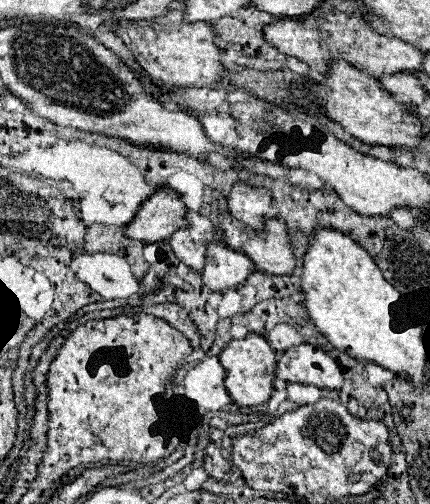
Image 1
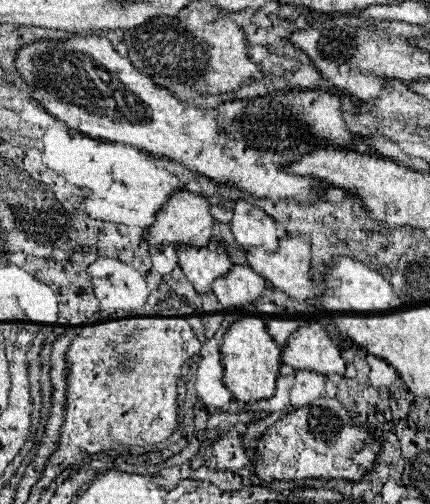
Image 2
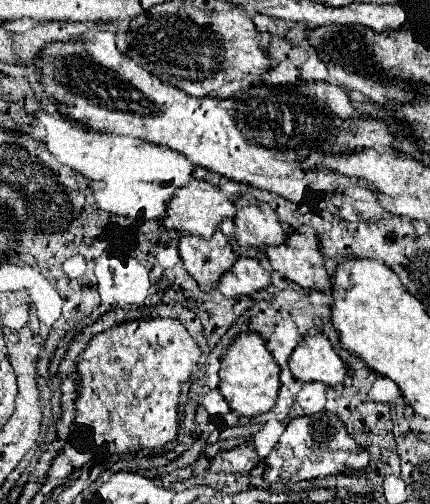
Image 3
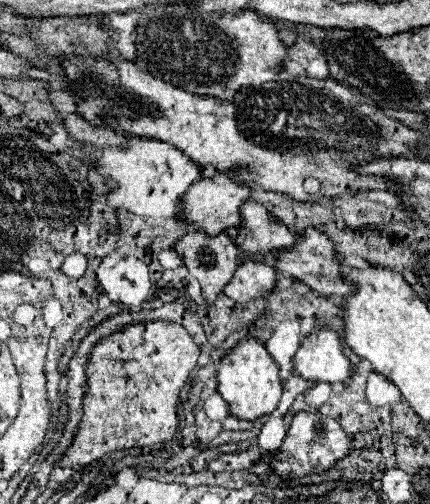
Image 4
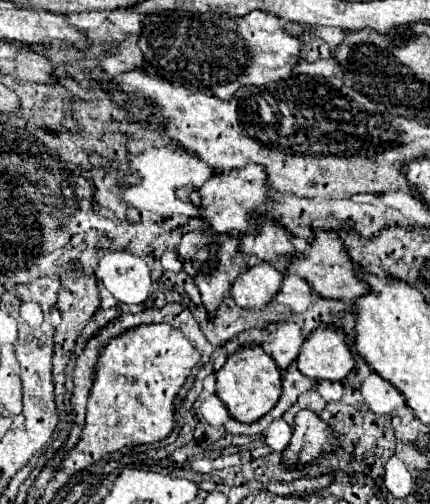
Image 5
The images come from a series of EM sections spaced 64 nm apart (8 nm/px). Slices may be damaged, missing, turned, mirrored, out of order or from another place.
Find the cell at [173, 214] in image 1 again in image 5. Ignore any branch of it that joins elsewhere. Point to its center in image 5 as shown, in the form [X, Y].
[227, 201]

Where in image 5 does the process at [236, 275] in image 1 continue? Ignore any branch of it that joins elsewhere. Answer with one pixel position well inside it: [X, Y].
[255, 288]

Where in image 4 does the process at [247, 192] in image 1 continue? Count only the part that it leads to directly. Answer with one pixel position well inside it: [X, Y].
[260, 233]

